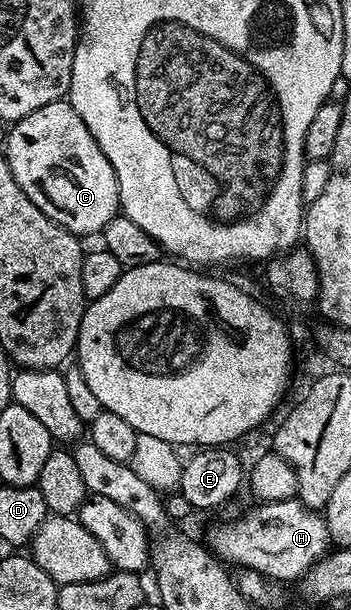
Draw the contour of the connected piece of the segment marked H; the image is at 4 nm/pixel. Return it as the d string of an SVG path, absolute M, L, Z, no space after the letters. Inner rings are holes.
M288 498L282 502L263 502L254 507L254 510L247 511L242 518L237 518L234 522L221 522L210 532L209 542L207 541L208 549L222 563L234 562L241 570L254 570L264 578L286 584L285 582L296 583L304 578L305 573L320 558L330 553L331 539L324 517L318 511L308 510L297 498Z

